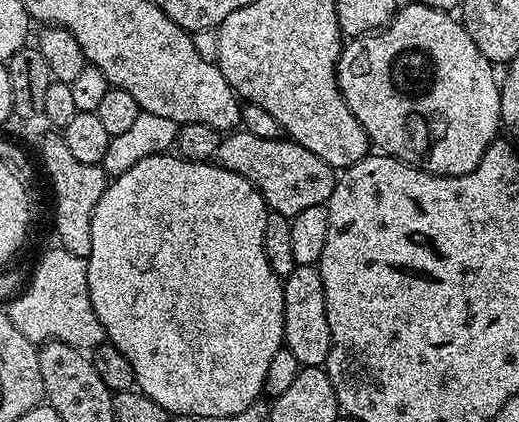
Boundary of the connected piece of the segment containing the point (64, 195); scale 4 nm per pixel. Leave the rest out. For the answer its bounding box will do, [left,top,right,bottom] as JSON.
[41,132,107,258]

